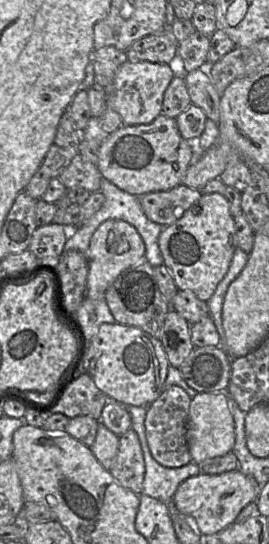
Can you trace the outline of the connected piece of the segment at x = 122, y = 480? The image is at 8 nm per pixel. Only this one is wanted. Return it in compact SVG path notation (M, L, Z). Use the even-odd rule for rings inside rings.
M132 428L119 436L118 453L109 471L121 486L142 494L145 462L138 435Z

